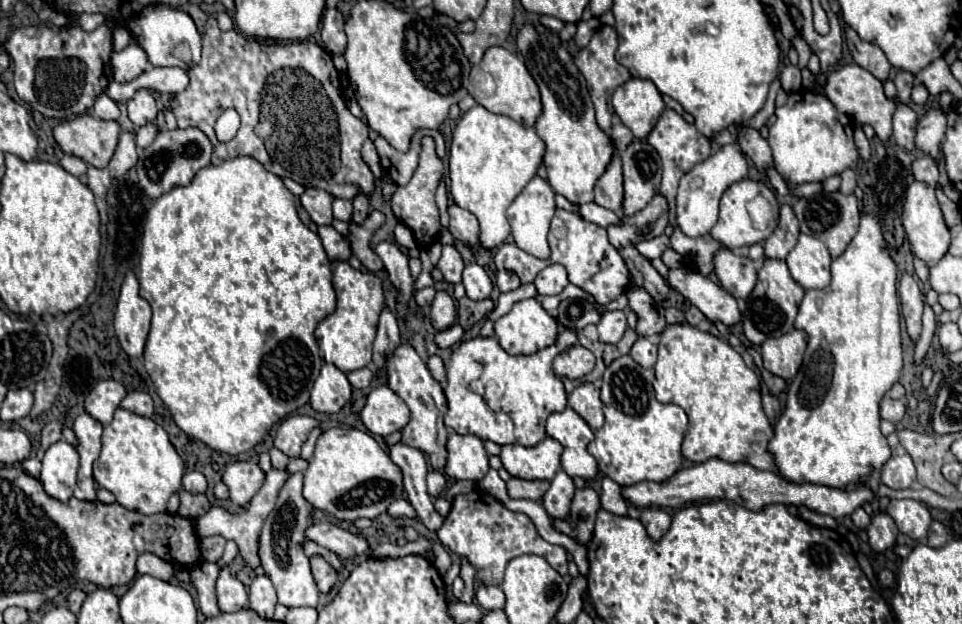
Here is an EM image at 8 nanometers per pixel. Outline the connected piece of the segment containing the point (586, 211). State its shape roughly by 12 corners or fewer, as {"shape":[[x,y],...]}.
{"shape":[[580,205],[586,221],[604,229],[618,225],[620,215],[596,205]]}

